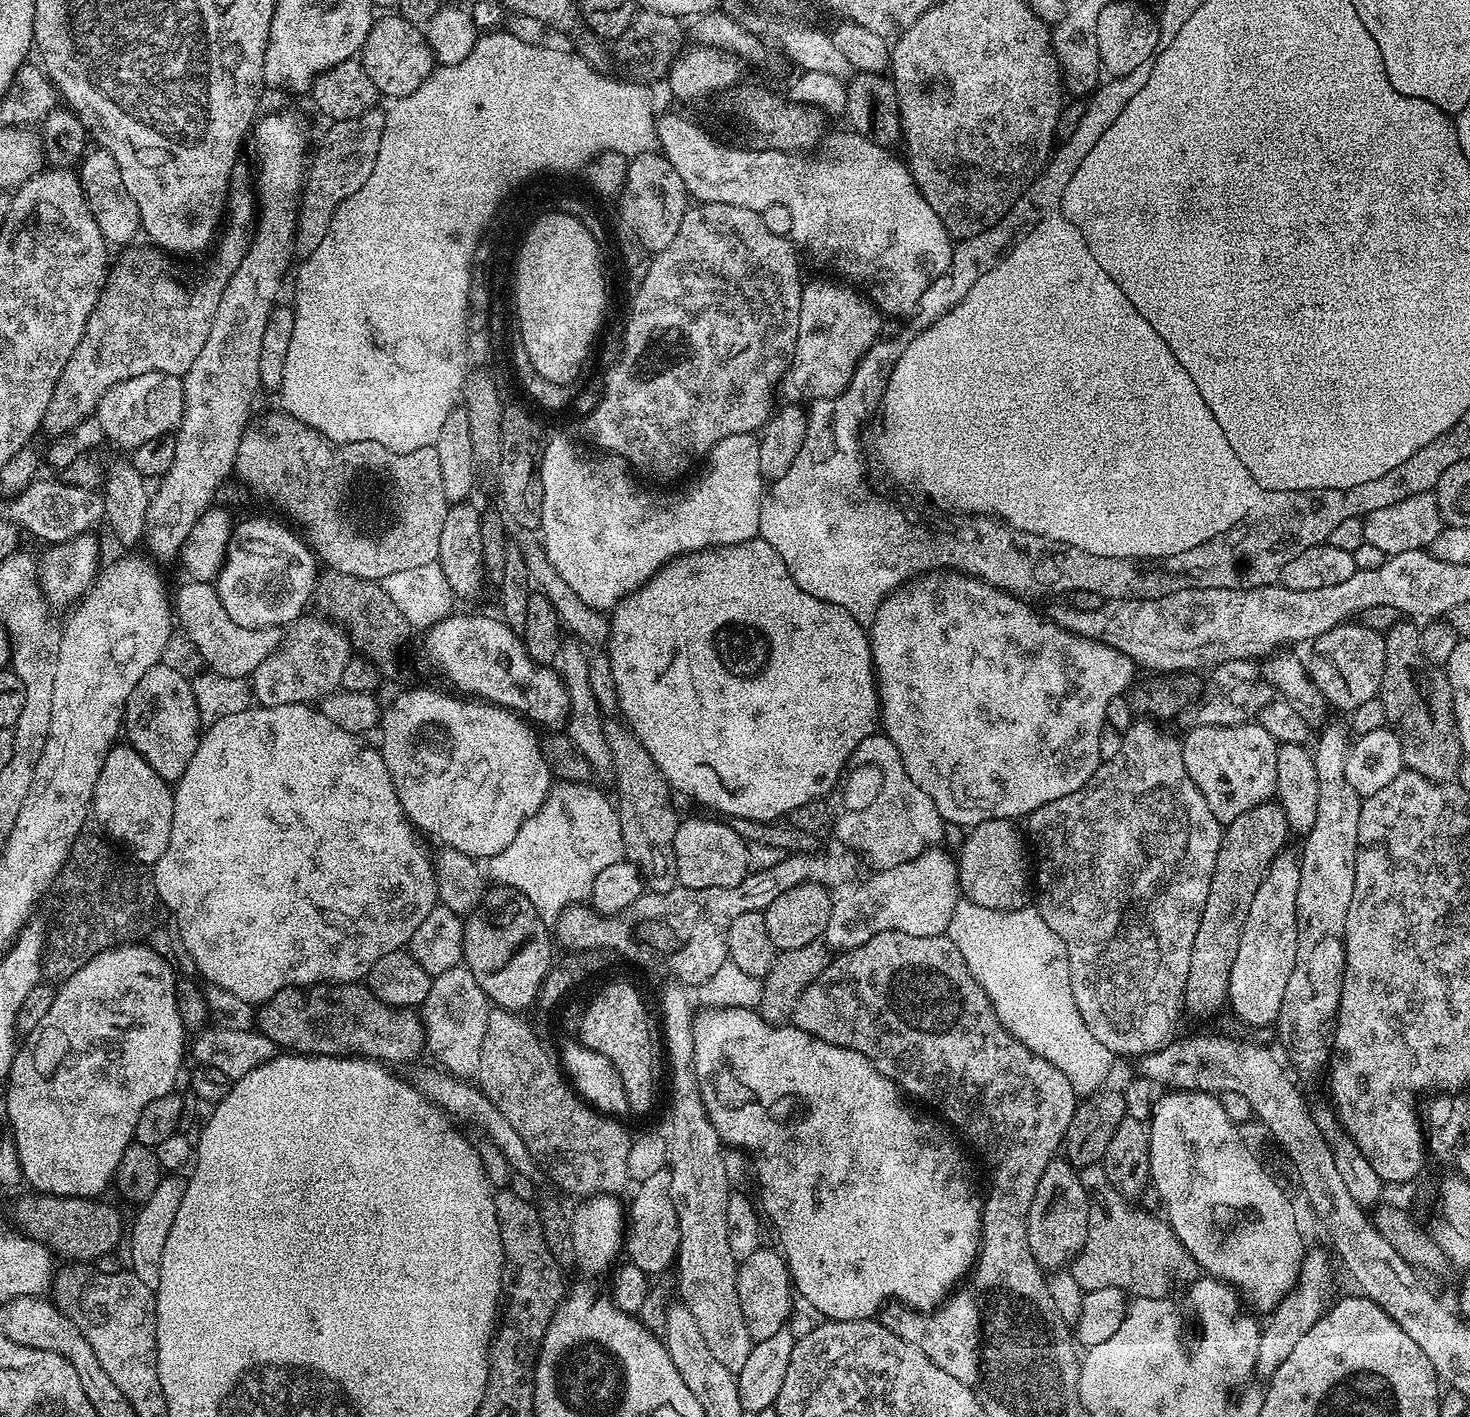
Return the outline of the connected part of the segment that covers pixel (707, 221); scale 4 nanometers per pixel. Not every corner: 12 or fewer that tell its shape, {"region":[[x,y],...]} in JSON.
{"region":[[693,203],[585,418],[672,480],[756,434],[795,354],[791,239]]}

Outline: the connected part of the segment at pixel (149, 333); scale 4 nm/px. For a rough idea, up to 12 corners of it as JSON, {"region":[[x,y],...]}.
{"region":[[233,183],[208,272],[155,246],[115,257],[46,406],[75,433],[102,396],[181,378],[206,346],[258,205]]}

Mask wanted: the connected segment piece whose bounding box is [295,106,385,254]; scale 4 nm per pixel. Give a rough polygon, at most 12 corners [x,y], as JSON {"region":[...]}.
{"region":[[375,106],[329,123],[296,212],[295,251],[330,230],[362,190],[382,140]]}

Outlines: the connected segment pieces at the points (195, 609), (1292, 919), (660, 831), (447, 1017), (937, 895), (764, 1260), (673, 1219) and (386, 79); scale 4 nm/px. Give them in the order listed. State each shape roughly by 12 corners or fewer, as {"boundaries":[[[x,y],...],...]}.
{"boundaries":[[[188,580],[174,616],[207,671],[248,678],[279,628],[230,622],[215,583]],[[1300,865],[1265,878],[1228,972],[1227,1007],[1275,1025],[1298,950]],[[605,719],[625,859],[647,889],[677,881],[678,815],[639,738]],[[463,963],[432,976],[427,1051],[455,1077],[480,1067],[488,995]],[[940,846],[833,899],[823,943],[945,935],[958,866]],[[775,1247],[739,1261],[738,1306],[753,1342],[785,1331],[794,1285]],[[671,1171],[639,1181],[626,1256],[649,1278],[673,1267]],[[399,14],[375,21],[358,59],[381,97],[414,94],[434,59]]]}

